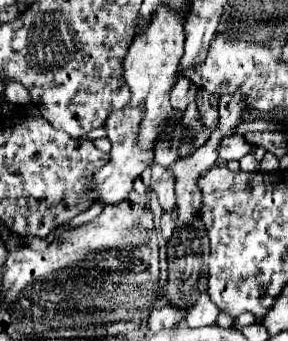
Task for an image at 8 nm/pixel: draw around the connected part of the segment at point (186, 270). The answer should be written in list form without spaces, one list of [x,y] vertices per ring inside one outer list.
[[[223,94],[219,98],[219,124],[213,130],[211,138],[205,142],[205,146],[197,148],[191,156],[175,160],[171,164],[171,170],[177,178],[175,182],[175,194],[177,194],[177,226],[175,232],[171,236],[171,240],[167,242],[167,260],[169,260],[169,282],[167,282],[167,292],[165,296],[169,296],[171,302],[175,302],[175,306],[181,306],[185,310],[189,310],[193,306],[193,302],[197,300],[197,296],[201,294],[201,290],[207,288],[207,258],[209,258],[209,238],[207,238],[207,230],[203,226],[201,220],[201,192],[197,188],[197,180],[215,166],[219,154],[217,154],[217,146],[223,138],[231,136],[235,126],[239,126],[241,122],[241,102],[237,102],[237,98],[233,98],[233,94]]]

